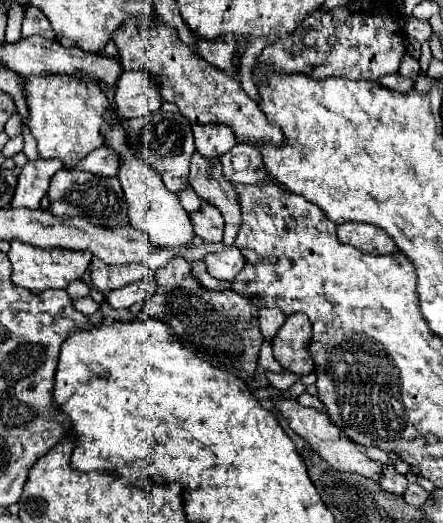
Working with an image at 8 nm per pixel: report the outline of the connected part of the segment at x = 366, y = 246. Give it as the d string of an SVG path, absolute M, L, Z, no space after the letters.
M350 221L344 225L338 225L338 239L342 243L354 245L364 253L372 253L372 255L388 255L398 251L396 243L392 241L392 237L382 231L376 225L368 225L368 223L360 223L360 221Z

